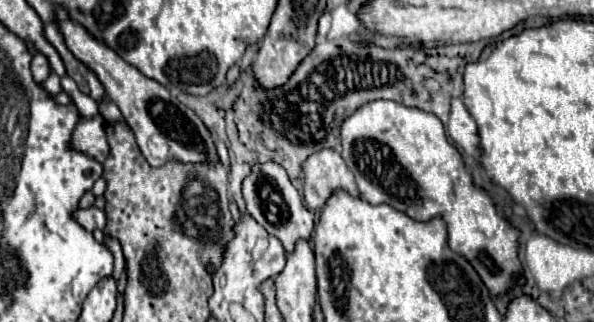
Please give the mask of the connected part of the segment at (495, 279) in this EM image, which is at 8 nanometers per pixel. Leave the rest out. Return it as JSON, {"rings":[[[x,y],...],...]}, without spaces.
{"rings":[[[372,100],[360,106],[352,116],[344,118],[340,126],[340,144],[342,158],[354,172],[360,196],[364,200],[370,204],[390,204],[420,222],[426,222],[432,216],[442,216],[448,226],[450,250],[462,254],[474,266],[490,294],[504,294],[512,288],[512,274],[520,272],[518,230],[496,212],[496,206],[484,190],[474,188],[456,146],[446,140],[444,126],[434,114],[408,108],[392,100]]]}

